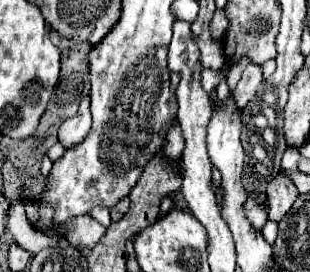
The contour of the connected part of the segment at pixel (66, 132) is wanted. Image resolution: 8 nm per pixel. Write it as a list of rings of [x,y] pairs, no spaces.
[[[84,96],[80,100],[78,112],[76,116],[68,118],[66,122],[62,122],[60,130],[58,130],[58,140],[64,144],[64,148],[76,146],[78,142],[82,142],[82,138],[88,134],[92,124],[92,114],[90,114],[90,100],[88,96]]]

